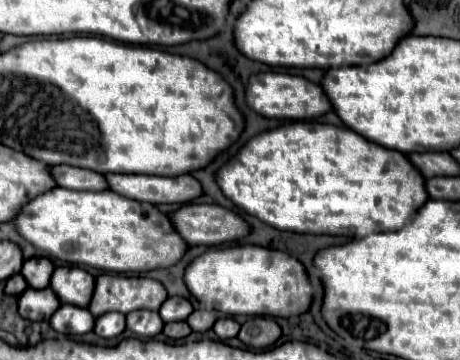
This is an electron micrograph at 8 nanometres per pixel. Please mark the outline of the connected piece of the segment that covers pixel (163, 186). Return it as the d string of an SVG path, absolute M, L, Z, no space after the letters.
M106 175L110 189L136 201L154 205L190 203L202 195L202 185L192 175L158 177L158 175Z

